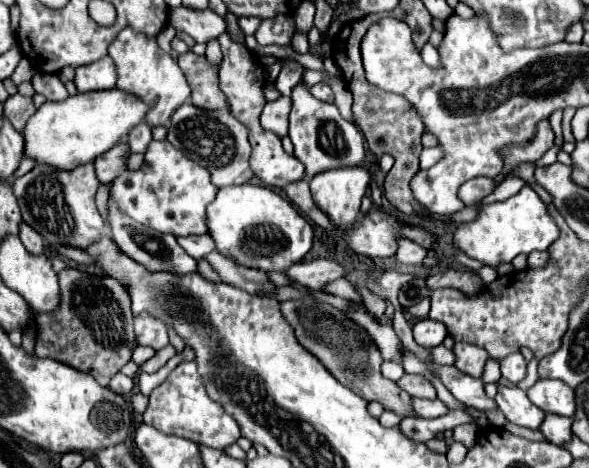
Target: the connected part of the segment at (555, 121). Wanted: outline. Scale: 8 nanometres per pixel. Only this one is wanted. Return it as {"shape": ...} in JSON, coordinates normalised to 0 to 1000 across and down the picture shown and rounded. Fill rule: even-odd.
{"shape":[[[946,235],[942,237],[935,250],[934,250],[934,265],[935,271],[942,284],[942,308],[951,312],[952,308],[958,306],[956,297],[956,284],[954,284],[954,269],[952,269],[952,259],[954,259],[954,246],[956,237],[954,235]]]}

